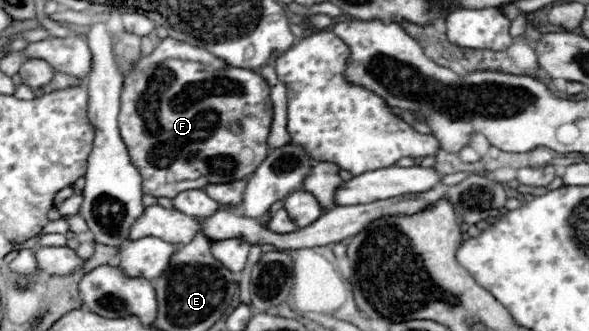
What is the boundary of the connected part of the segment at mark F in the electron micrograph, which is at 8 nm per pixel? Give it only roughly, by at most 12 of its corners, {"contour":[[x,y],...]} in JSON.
{"contour":[[143,57],[119,131],[143,193],[247,179],[269,153],[267,81]]}

